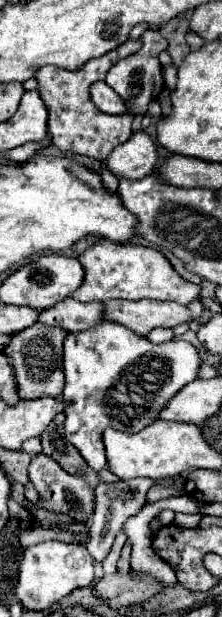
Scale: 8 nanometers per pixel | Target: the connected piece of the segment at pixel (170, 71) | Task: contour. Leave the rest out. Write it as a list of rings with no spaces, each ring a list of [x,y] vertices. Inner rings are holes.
[[[173,64],[163,66],[162,76],[164,79],[165,87],[170,91],[173,91],[176,86],[177,67]]]

